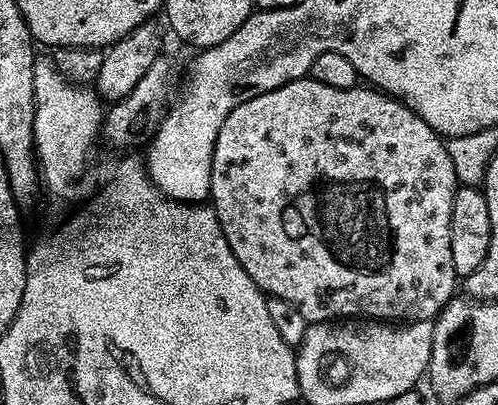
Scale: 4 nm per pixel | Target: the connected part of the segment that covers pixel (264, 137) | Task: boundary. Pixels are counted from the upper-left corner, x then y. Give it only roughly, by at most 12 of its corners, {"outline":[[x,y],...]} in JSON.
{"outline":[[368,85],[238,105],[210,206],[309,325],[458,291],[447,142]]}

